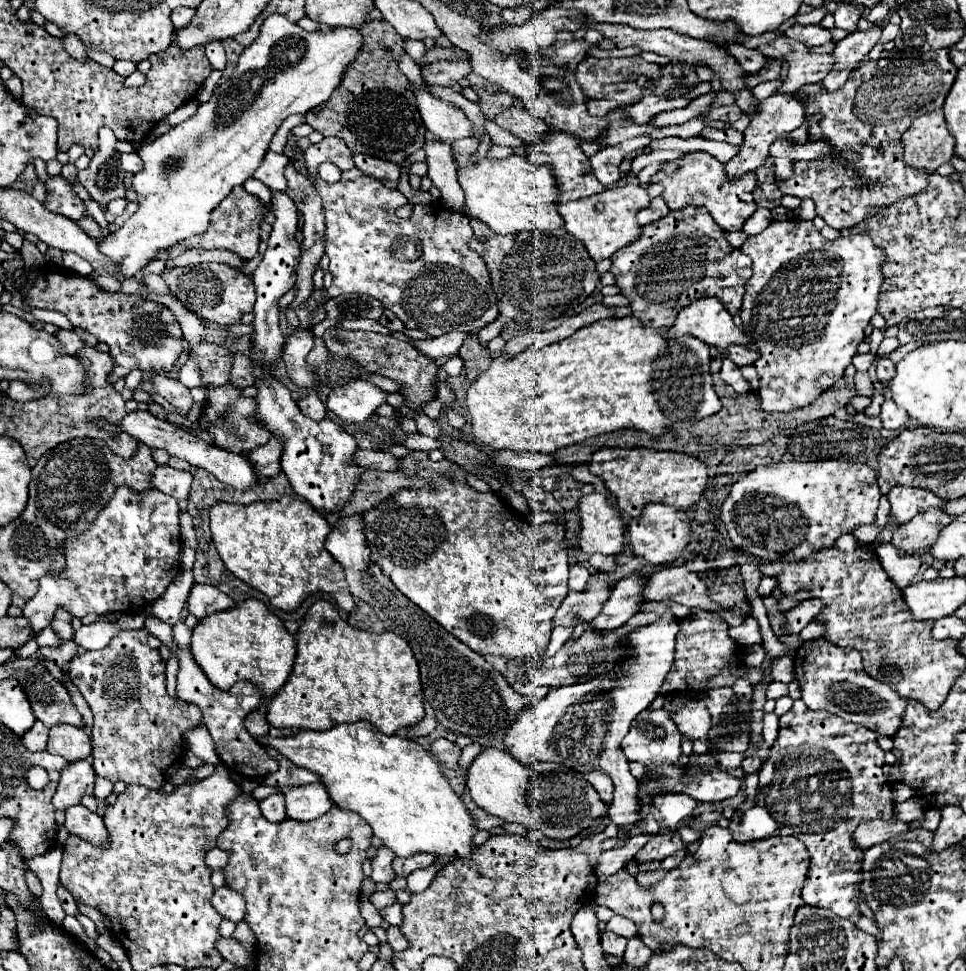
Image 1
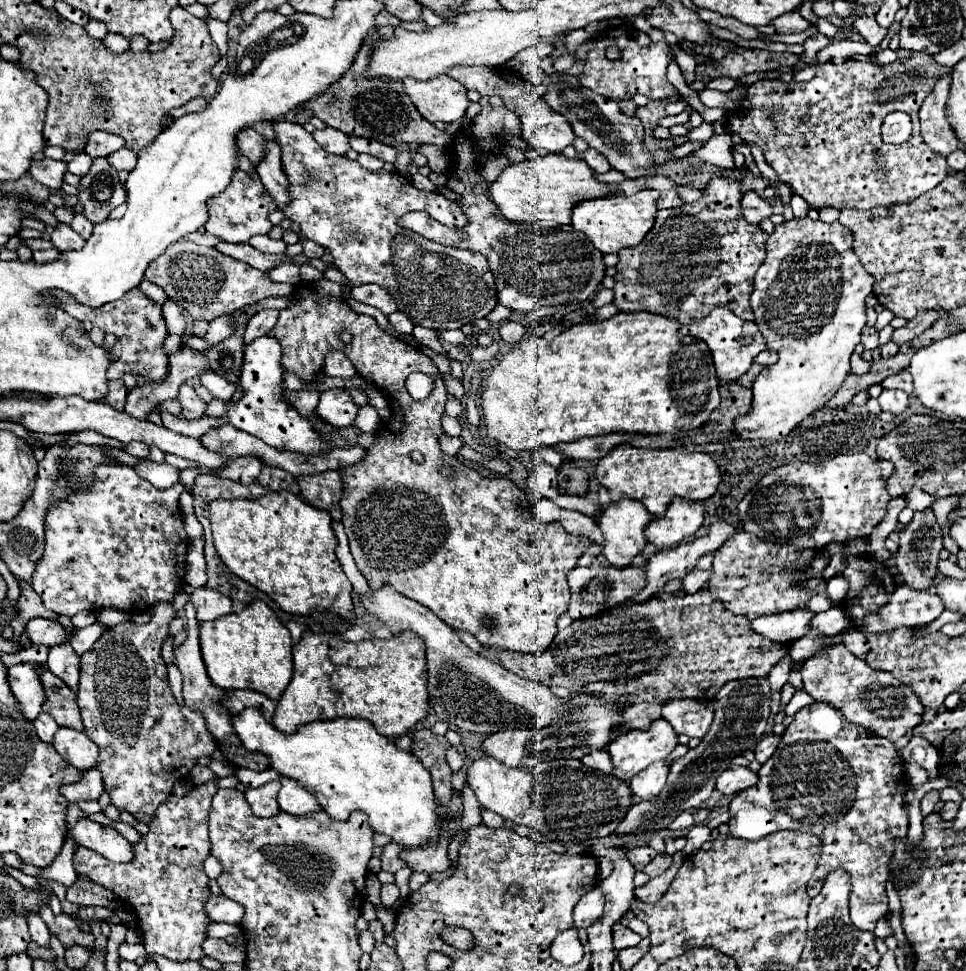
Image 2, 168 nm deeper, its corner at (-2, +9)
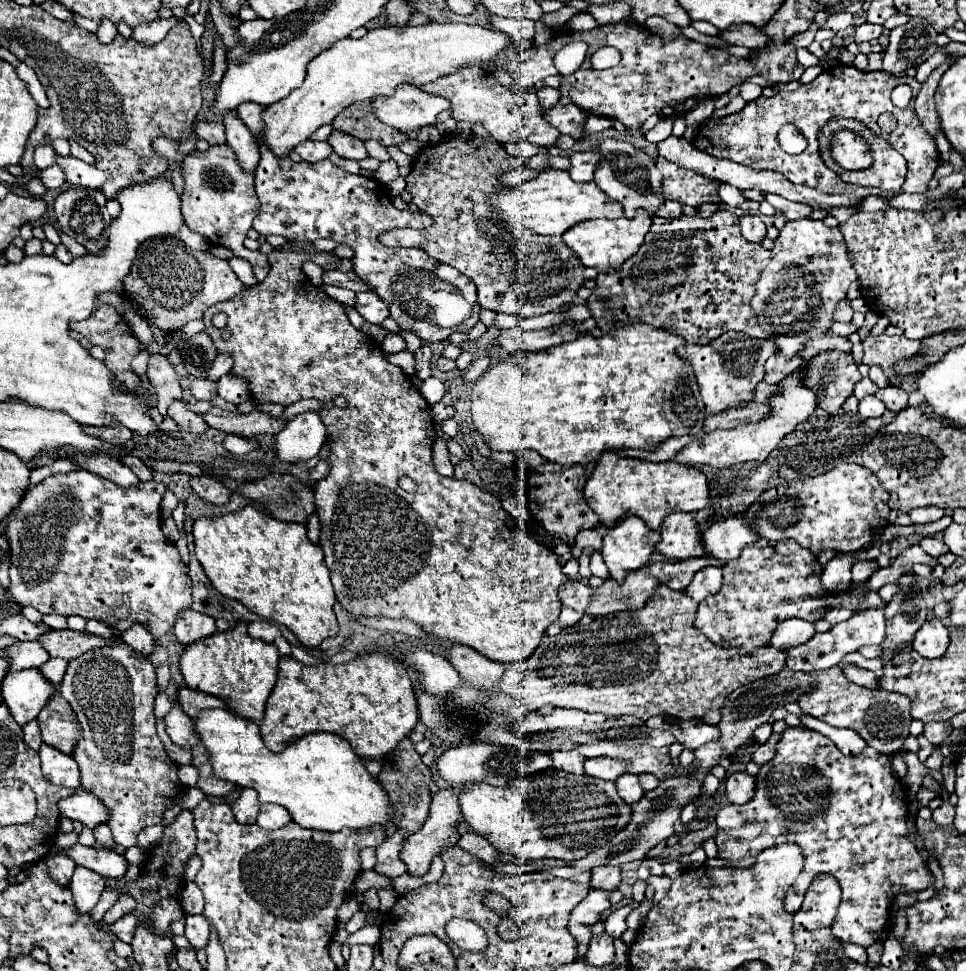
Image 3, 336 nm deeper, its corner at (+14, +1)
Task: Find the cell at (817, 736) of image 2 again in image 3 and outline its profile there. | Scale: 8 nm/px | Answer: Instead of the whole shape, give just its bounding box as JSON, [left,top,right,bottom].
[714,727,934,947]

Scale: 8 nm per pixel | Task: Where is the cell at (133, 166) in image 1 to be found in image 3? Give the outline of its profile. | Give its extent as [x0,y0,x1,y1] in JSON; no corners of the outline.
[56,155,108,187]

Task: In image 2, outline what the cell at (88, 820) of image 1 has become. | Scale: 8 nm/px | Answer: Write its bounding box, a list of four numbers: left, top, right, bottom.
[72,817,132,863]

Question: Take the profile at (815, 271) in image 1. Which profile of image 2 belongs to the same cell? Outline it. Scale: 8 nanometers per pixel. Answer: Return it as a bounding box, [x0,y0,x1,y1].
[734,217,874,439]

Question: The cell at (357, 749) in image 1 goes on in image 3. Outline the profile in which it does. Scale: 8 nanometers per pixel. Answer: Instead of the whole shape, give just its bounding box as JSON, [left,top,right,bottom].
[194,709,392,831]

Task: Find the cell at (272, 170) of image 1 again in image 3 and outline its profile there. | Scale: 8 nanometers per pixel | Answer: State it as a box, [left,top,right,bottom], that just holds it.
[194,121,226,145]

